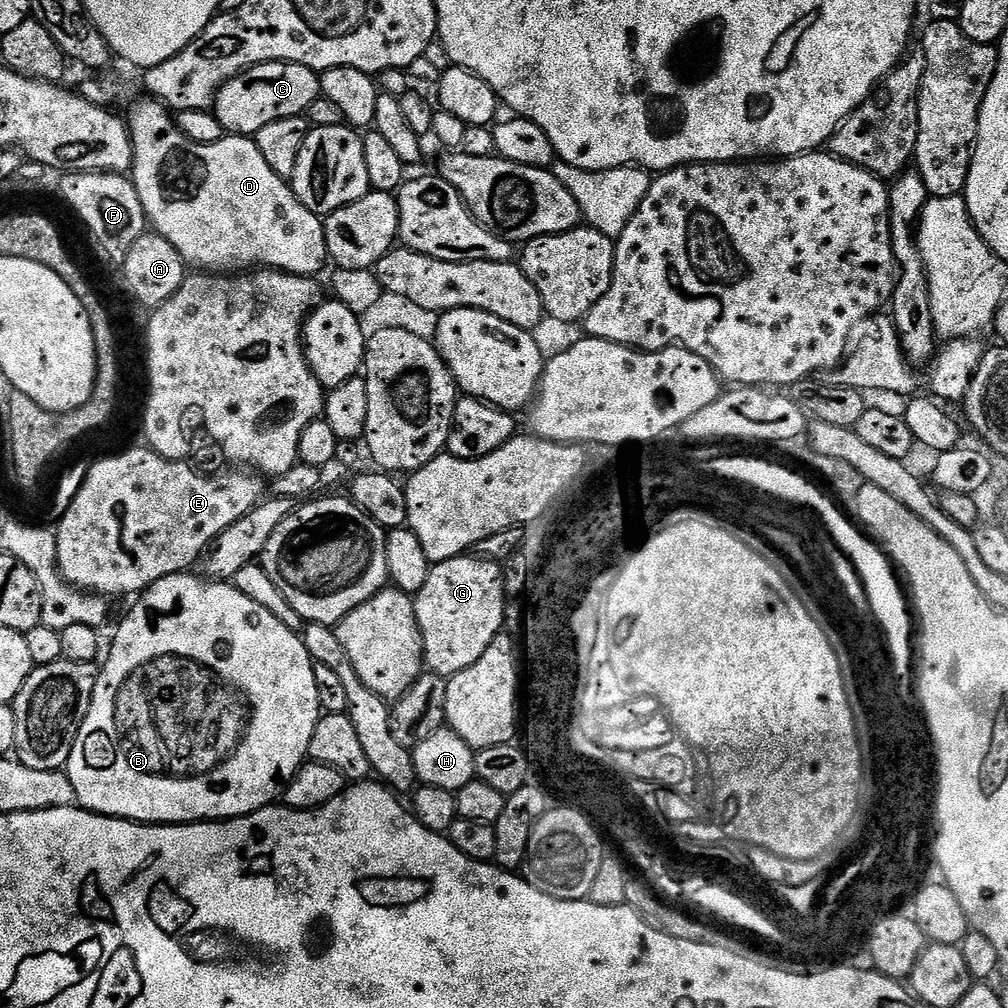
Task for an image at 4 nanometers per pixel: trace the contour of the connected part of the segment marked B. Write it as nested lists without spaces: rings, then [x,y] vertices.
[[[192,575],[167,576],[139,593],[134,600],[136,605],[117,626],[112,645],[109,648],[107,645],[106,655],[98,668],[90,710],[86,710],[86,718],[78,730],[78,738],[74,738],[74,750],[70,750],[66,765],[70,786],[74,786],[76,804],[87,812],[138,824],[158,825],[219,822],[249,816],[251,812],[279,801],[282,790],[288,787],[296,771],[308,760],[310,738],[314,738],[314,726],[318,726],[322,713],[314,683],[314,661],[303,639],[297,633],[286,630],[286,626],[282,626],[270,610],[258,606],[258,602],[250,602],[250,598],[246,598],[246,594],[239,592],[231,583],[213,582],[208,578],[199,580]]]

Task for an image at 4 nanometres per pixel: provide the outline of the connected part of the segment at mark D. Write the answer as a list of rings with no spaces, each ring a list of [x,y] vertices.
[[[143,99],[129,110],[128,116],[126,115],[128,133],[132,139],[132,170],[130,179],[133,186],[138,190],[138,198],[144,207],[147,223],[151,225],[159,236],[166,238],[166,242],[170,242],[170,246],[174,246],[174,250],[178,250],[178,254],[182,254],[185,265],[192,267],[193,264],[196,267],[193,269],[199,270],[204,274],[240,274],[245,270],[256,269],[289,272],[295,276],[319,277],[318,274],[323,270],[324,264],[327,265],[329,263],[324,221],[297,198],[296,193],[290,187],[289,181],[278,178],[278,174],[274,174],[274,170],[270,170],[270,165],[266,163],[266,158],[262,158],[262,153],[259,152],[255,139],[225,134],[218,142],[199,144],[190,138],[186,138],[186,134],[180,132],[180,127],[176,125],[176,121],[170,115],[169,109],[165,108],[159,100]]]

